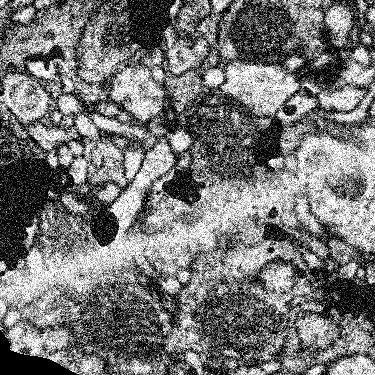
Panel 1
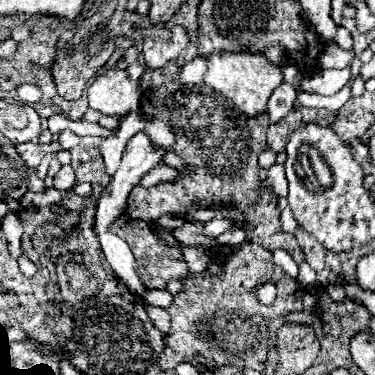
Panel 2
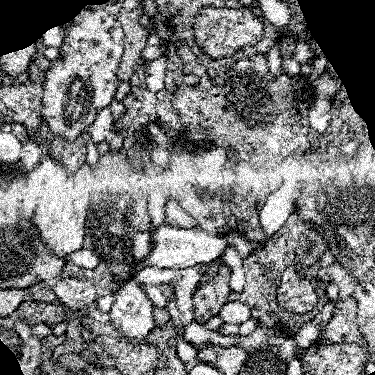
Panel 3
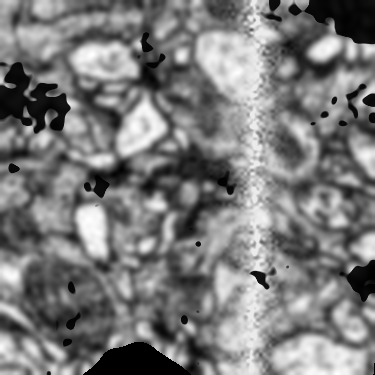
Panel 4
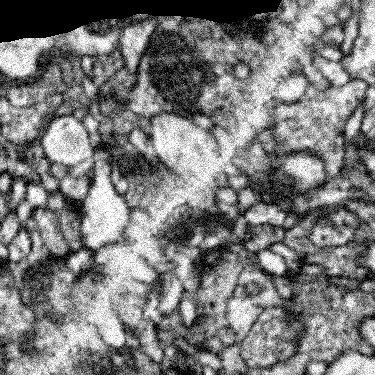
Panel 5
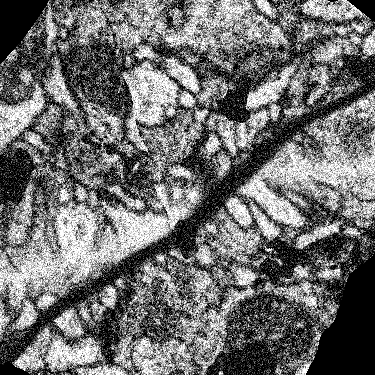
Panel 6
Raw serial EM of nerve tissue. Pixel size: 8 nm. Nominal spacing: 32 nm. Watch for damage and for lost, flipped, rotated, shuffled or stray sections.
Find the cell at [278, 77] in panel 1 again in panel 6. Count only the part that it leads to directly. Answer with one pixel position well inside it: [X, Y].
[150, 93]

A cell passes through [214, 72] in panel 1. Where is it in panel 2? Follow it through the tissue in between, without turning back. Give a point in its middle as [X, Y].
[193, 74]

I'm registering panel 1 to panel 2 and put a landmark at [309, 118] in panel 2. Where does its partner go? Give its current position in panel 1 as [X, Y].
[324, 132]

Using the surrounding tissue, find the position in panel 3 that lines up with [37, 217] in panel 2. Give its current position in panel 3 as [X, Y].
[285, 314]

